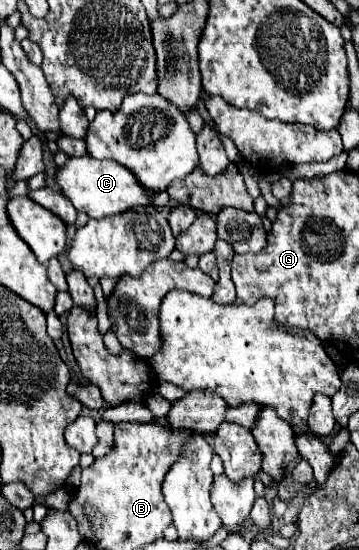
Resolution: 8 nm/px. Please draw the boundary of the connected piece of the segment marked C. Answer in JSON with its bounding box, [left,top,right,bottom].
[55,157,169,217]

